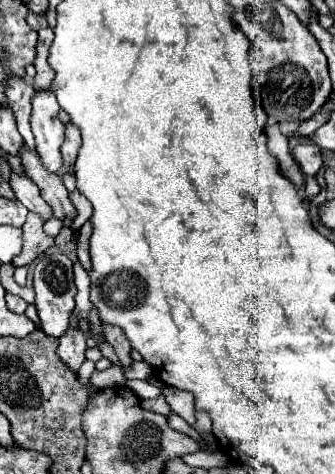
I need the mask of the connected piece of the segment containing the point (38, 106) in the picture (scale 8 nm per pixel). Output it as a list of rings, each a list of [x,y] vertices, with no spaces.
[[[37,91],[33,97],[33,113],[31,113],[31,131],[35,135],[35,145],[37,145],[37,153],[41,157],[43,167],[49,173],[57,173],[63,167],[63,157],[61,157],[61,143],[63,143],[63,133],[65,133],[65,125],[59,121],[59,103],[53,97],[53,91]]]

